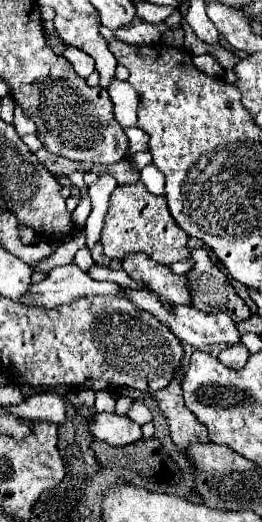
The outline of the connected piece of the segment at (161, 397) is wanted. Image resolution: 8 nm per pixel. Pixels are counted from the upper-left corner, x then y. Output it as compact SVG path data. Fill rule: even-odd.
M173 378L169 386L165 386L163 390L157 390L153 396L159 404L159 410L167 418L171 438L181 452L187 450L187 446L193 442L209 442L207 428L201 422L197 422L195 414L187 410L187 406L183 404L179 378Z

